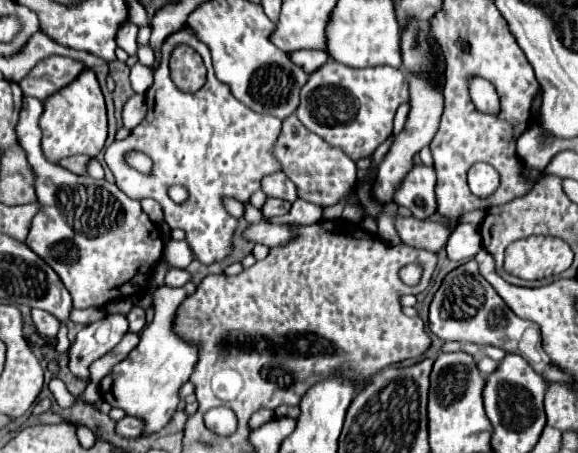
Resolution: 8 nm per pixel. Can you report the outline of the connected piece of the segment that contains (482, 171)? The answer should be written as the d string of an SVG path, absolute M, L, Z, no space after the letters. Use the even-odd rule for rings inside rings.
M475 163L469 173L469 189L477 197L489 197L495 191L495 185L499 185L499 173L487 165L487 163Z

